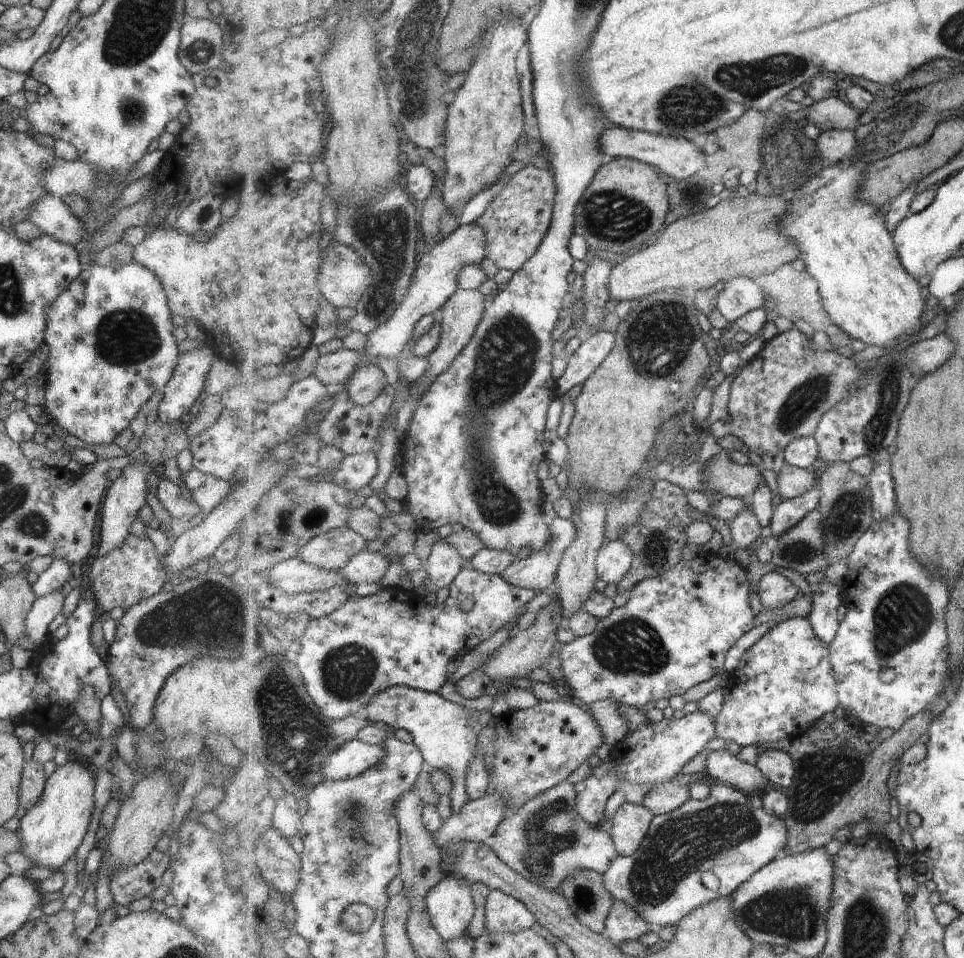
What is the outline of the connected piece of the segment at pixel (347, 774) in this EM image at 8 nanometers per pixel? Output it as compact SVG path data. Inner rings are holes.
M353 739L323 761L322 773L326 780L344 782L374 769L387 756L383 745L370 745Z

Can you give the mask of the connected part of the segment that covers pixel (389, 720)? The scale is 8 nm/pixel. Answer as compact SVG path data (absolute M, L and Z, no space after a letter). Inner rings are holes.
M397 685L374 696L369 705L359 710L359 714L373 723L391 726L394 730L408 730L423 753L427 769L439 769L450 774L453 783L453 789L449 794L451 814L461 812L462 806L470 801L466 778L478 750L478 736L481 729L495 718L491 713L482 714L471 722L466 718L467 714L463 712L463 708L439 693Z

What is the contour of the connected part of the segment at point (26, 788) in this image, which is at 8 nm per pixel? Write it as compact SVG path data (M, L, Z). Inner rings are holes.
M28 759L20 772L21 780L18 788L18 805L27 810L41 796L46 781L43 765Z

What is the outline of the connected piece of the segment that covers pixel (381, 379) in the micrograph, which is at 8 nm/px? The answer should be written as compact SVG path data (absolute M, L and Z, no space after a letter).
M373 363L361 365L348 380L347 395L361 406L370 405L387 386L387 376Z

